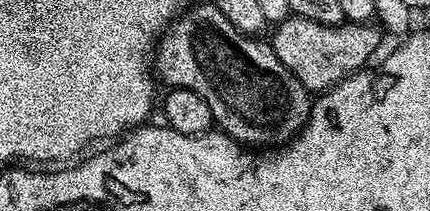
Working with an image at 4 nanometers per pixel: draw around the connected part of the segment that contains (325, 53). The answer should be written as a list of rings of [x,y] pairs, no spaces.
[[[285,18],[276,26],[271,44],[279,63],[306,91],[320,95],[337,85],[350,73],[358,72],[370,64],[370,57],[382,39],[383,33],[373,23],[342,23],[320,25],[309,19]]]

